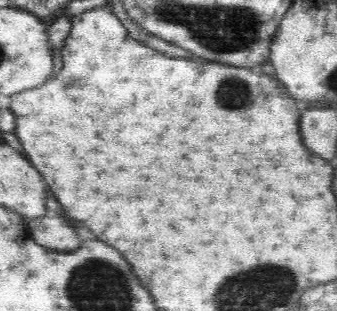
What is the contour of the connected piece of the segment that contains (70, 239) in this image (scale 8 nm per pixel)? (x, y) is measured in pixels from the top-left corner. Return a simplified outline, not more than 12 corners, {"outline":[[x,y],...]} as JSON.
{"outline":[[48,214],[26,223],[32,241],[68,254],[84,243],[72,227]]}

